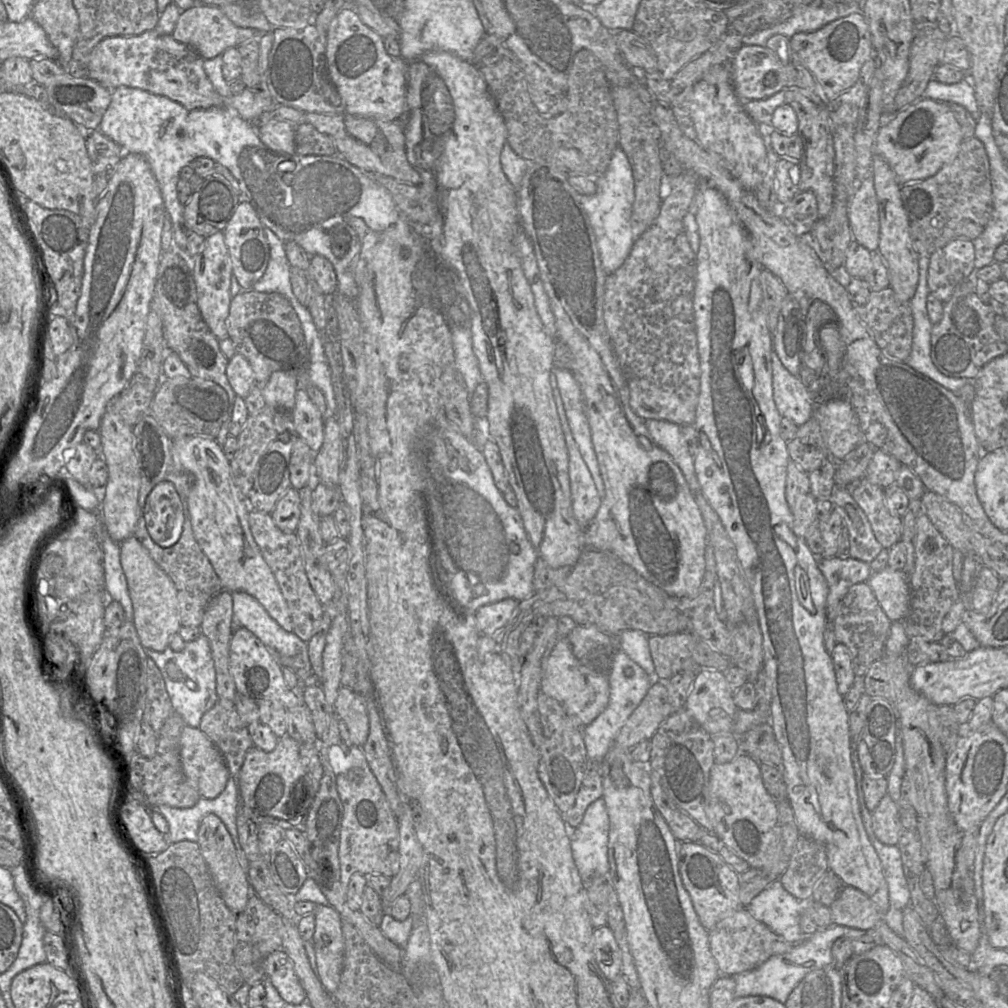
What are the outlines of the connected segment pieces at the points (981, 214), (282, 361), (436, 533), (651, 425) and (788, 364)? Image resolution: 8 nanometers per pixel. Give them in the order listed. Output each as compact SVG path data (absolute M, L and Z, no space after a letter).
M975 136L964 139L957 155L951 162L925 180L902 184L900 186L900 196L909 221L916 222L922 228L929 254L944 247L956 238L955 226L962 220L971 220L985 227L992 216L993 195L989 158L983 143Z
M240 291L231 299L226 328L236 352L249 362L257 385L265 385L276 371L292 373L297 377L306 371L310 355L302 325L293 306L283 295Z
M447 417L439 423L427 466L426 501L434 571L439 586L445 588L458 603L461 613L474 617L482 606L507 598L522 601L537 592L534 589L534 573L539 554L524 528L518 508L511 507L496 487L483 452Z
M646 419L646 427L654 441L674 460L683 473L694 496L701 488L694 467L694 455L689 452L681 434L681 426L665 420Z
M788 295L782 303L778 325L773 333L773 350L785 368L796 376L799 376L804 342L805 316L799 301Z

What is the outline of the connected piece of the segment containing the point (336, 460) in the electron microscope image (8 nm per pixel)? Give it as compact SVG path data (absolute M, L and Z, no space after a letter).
M336 417L324 421L324 440L315 456L314 467L320 482L339 487L339 467L341 463L342 438Z

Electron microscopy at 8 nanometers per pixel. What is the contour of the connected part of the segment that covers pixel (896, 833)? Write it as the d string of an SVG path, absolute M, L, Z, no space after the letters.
M886 794L871 813L872 828L884 845L897 846L900 840L900 823L897 804Z

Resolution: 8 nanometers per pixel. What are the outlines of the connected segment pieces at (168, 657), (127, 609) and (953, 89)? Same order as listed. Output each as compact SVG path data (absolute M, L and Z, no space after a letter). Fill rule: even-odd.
M204 634L201 635L198 639L186 643L185 648L180 652L174 651L170 646L163 651L145 649L145 652L162 673L174 711L183 718L187 726L199 727L202 716L219 700L216 691L216 671L208 638ZM169 662L176 664L190 680L187 680L186 683L181 680L173 680L167 672Z
M106 530L103 538L103 551L105 593L109 600L117 601L122 605L126 621L134 621L132 600L121 566L121 543L114 541Z
M969 74L955 84L944 84L937 79L931 79L925 89L924 97L935 101L950 102L963 106L978 121L982 111L980 110Z

